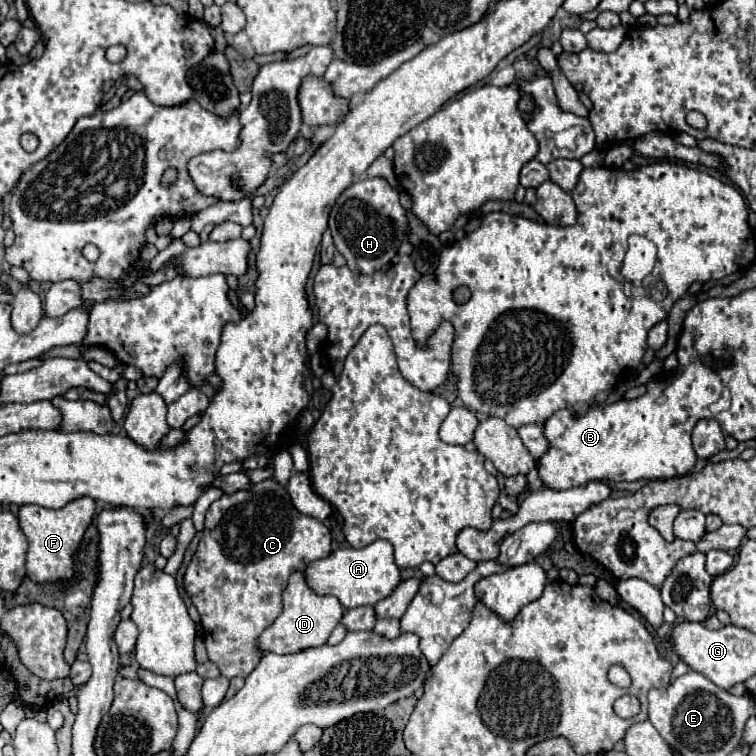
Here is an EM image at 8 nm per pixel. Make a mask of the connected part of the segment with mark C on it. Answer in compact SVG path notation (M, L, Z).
M264 479L250 489L222 495L206 511L204 535L184 575L184 591L192 605L200 613L204 627L208 659L218 665L224 677L246 677L260 663L262 651L256 647L260 633L278 617L282 611L282 591L292 571L304 569L316 559L328 557L332 551L332 537L322 521L302 515L292 505L288 491L274 479Z

